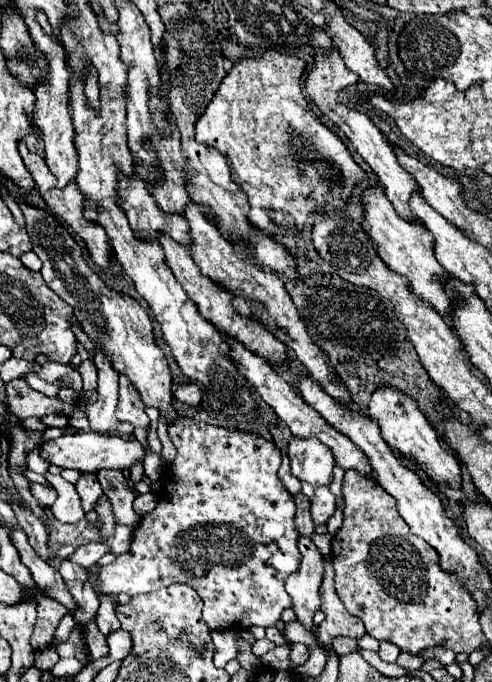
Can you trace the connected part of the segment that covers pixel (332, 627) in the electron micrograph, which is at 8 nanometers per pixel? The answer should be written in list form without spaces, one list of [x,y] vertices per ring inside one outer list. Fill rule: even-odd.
[[[331,562],[325,564],[325,576],[323,576],[323,584],[321,584],[321,610],[325,612],[325,622],[319,624],[315,640],[317,644],[321,644],[325,648],[325,652],[333,650],[331,640],[335,636],[347,636],[353,640],[359,640],[365,634],[365,626],[359,618],[351,616],[343,602],[337,598],[335,590],[333,590],[333,566]]]

